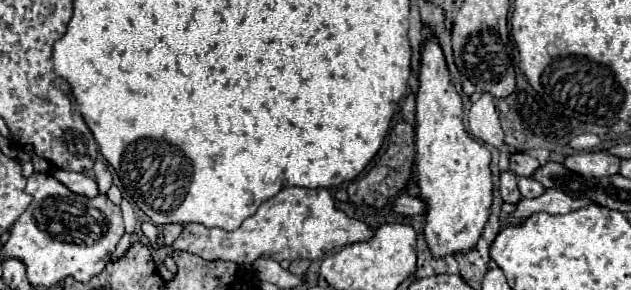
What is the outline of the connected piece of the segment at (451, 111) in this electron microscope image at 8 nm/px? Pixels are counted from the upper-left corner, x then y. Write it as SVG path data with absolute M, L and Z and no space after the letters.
M428 41L422 49L422 73L420 87L416 93L415 111L415 167L416 181L420 187L418 197L426 203L426 225L424 239L434 259L444 259L452 253L464 253L476 247L482 229L488 221L492 207L492 175L490 175L490 151L472 139L464 131L462 123L462 99L450 83L450 73L438 41Z

